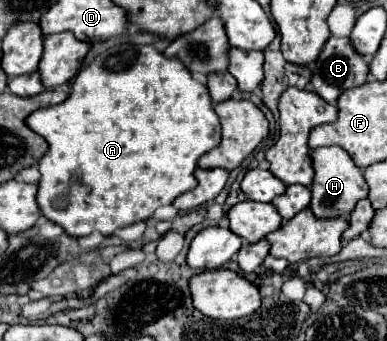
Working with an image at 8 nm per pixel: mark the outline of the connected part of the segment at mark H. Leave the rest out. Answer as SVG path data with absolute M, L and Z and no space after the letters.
M318 147L310 153L314 161L314 183L310 185L312 201L310 209L316 217L348 217L360 199L368 197L368 183L362 169L350 159L342 147Z

